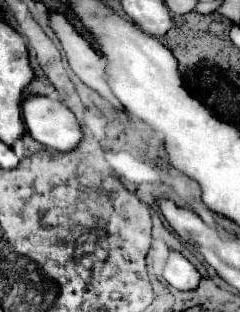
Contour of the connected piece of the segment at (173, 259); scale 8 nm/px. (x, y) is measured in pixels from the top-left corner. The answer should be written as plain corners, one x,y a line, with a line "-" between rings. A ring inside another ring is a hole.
172,248
168,252
168,260
164,264
162,276
176,290
194,290
200,282
200,274
194,268
194,264
190,264
182,252

